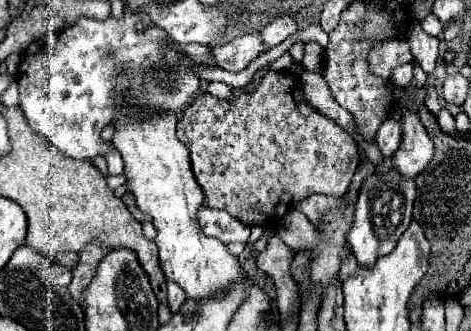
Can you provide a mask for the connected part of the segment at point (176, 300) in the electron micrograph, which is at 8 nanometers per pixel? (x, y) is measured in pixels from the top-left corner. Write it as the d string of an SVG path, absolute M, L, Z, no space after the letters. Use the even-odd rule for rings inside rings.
M168 281L168 309L170 309L170 313L176 313L184 301L186 301L184 291L178 285L174 285L172 281Z

